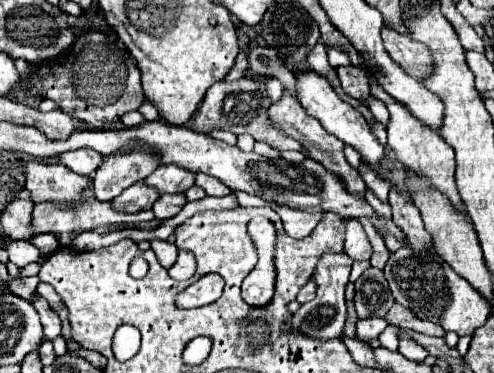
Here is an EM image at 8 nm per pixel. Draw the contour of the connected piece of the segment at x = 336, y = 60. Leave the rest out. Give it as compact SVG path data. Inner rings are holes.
M328 49L328 63L330 63L334 69L338 69L338 67L342 67L342 65L350 65L350 57L348 57L346 53L338 51L338 49Z

